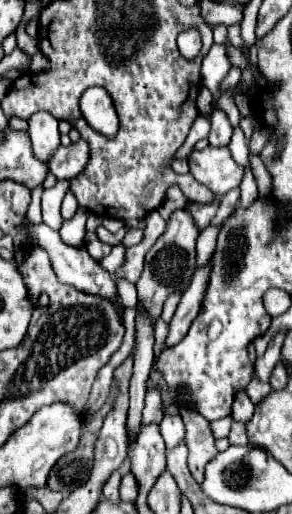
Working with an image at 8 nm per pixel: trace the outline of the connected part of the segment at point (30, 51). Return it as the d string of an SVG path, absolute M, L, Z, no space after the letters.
M21 20L20 24L16 28L16 38L17 45L24 54L28 54L28 56L34 56L36 52L38 52L38 40L36 38L30 38L28 34L26 34L26 25L29 21Z

